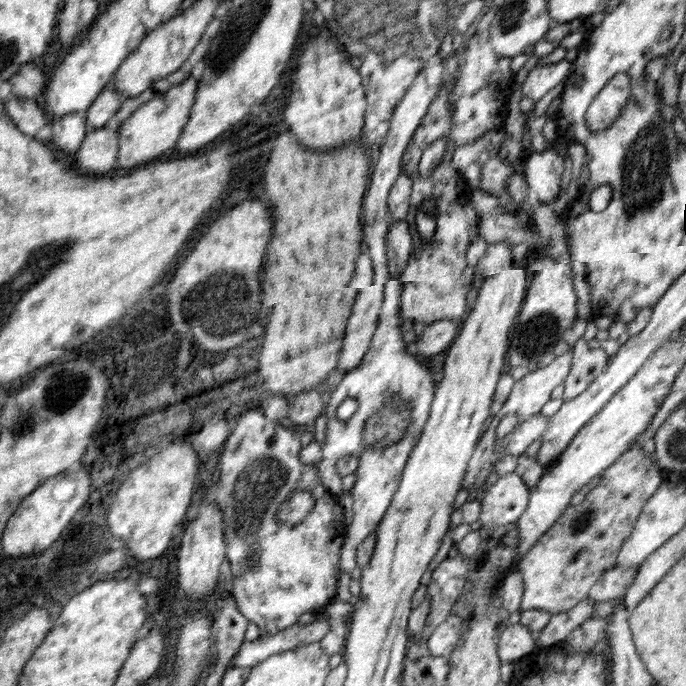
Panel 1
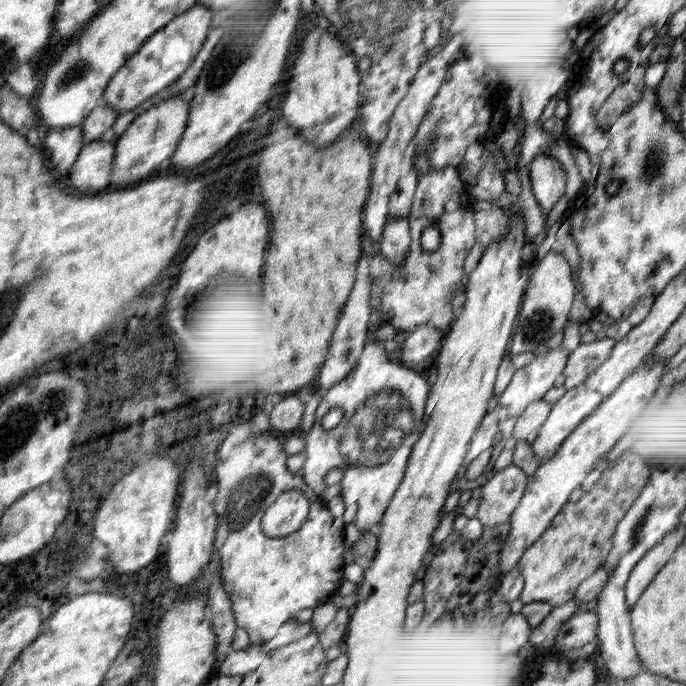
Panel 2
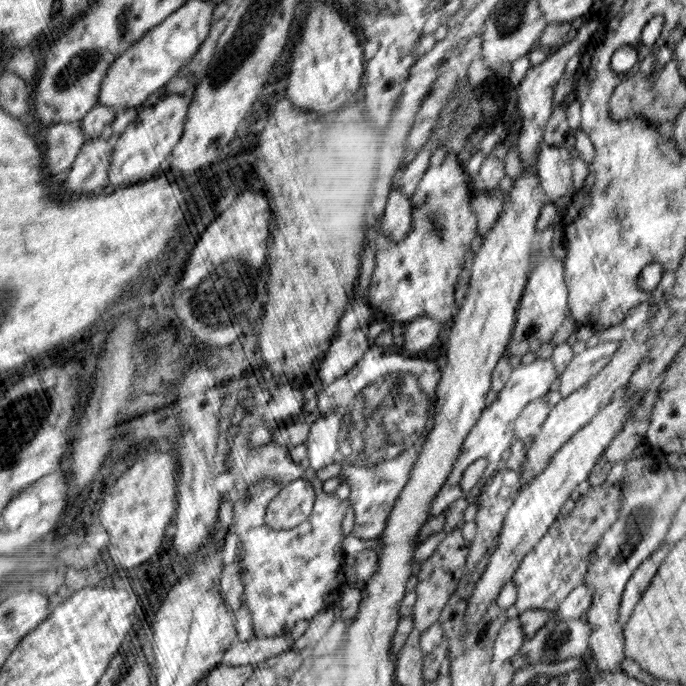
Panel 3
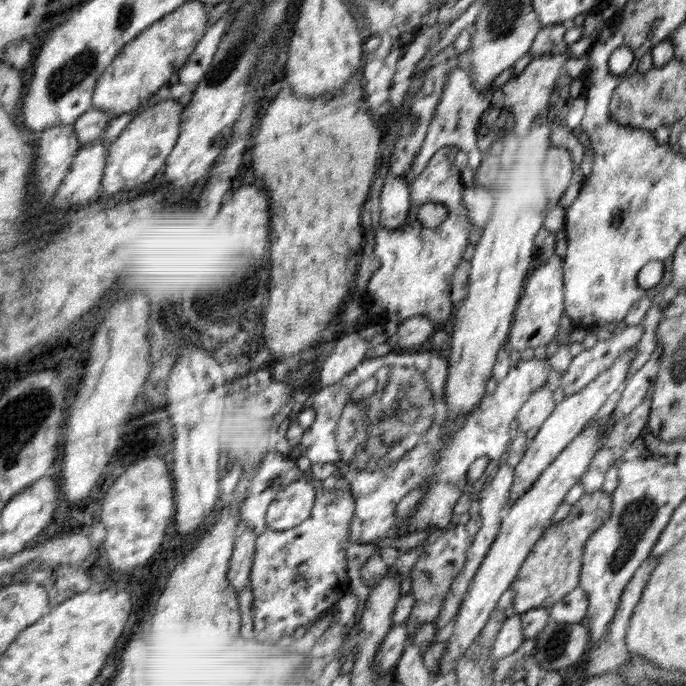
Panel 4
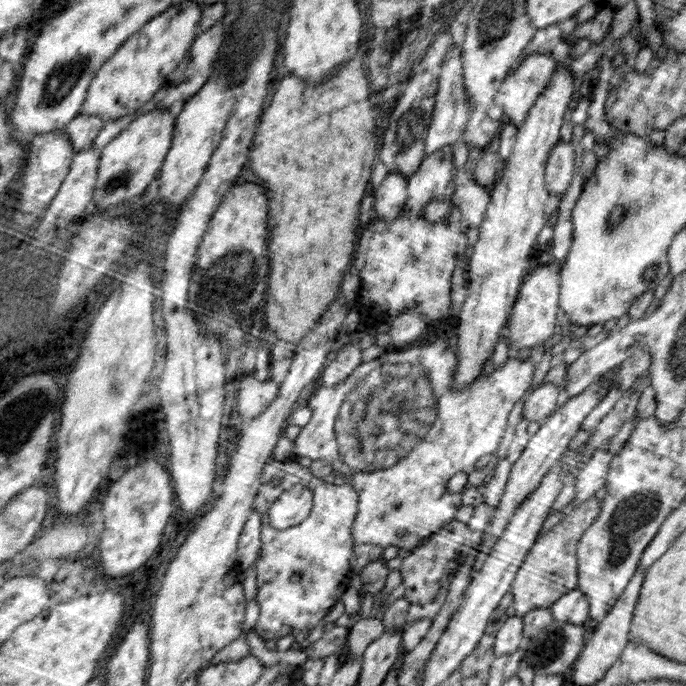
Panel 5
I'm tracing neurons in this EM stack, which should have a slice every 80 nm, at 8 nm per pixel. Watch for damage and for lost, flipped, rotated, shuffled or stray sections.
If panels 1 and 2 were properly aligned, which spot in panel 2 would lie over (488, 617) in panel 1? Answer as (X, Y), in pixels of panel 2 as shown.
(487, 610)

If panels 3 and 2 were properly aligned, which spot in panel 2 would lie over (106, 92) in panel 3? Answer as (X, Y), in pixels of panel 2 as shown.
(101, 100)

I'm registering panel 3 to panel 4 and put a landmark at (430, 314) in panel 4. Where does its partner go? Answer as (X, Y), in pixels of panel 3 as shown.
(430, 314)

